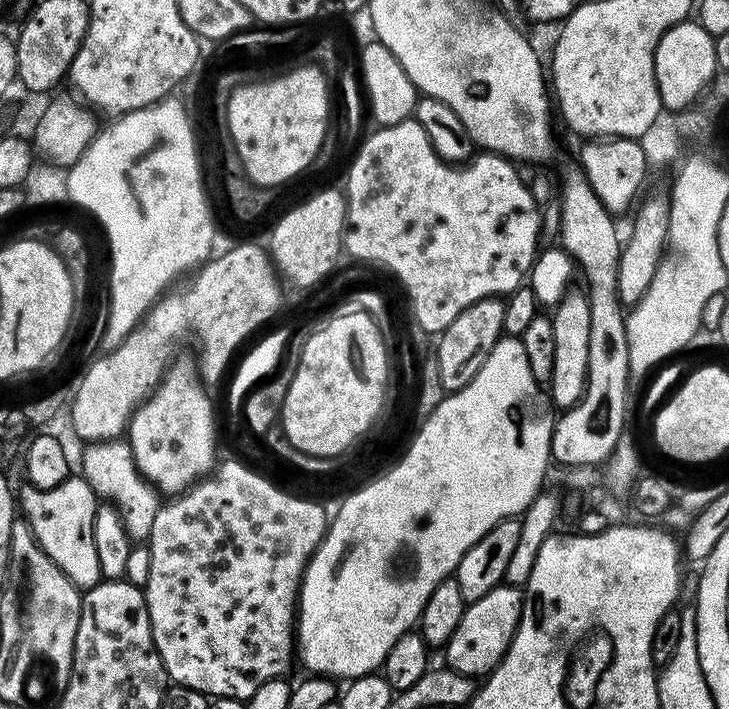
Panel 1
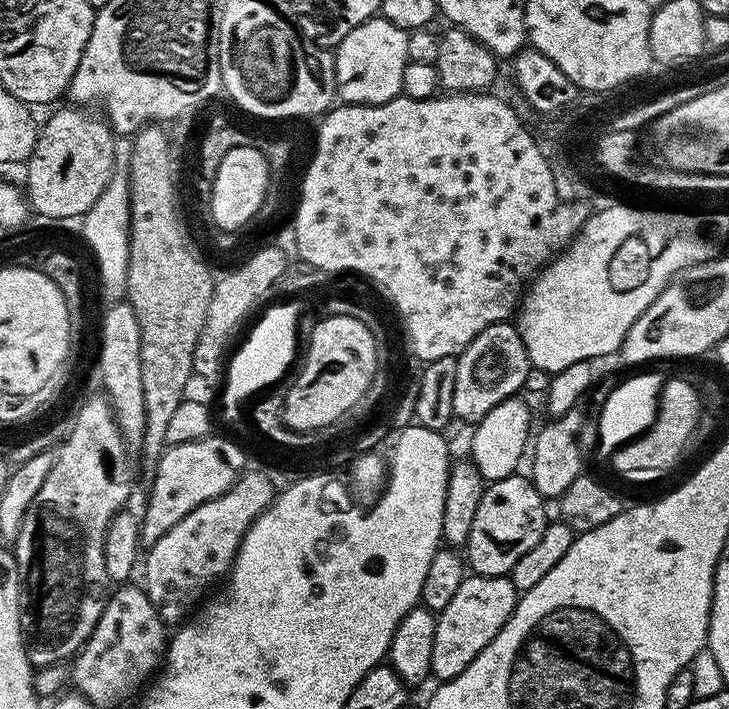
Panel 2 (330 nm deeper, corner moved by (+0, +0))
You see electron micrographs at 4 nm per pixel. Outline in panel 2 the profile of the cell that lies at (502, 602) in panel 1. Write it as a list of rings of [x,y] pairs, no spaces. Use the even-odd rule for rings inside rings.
[[[475,574],[465,575],[462,586],[458,586],[458,591],[454,593],[454,599],[446,605],[446,610],[442,610],[436,617],[436,629],[434,630],[434,646],[432,647],[432,670],[431,675],[437,676],[437,681],[453,680],[494,642],[498,630],[506,626],[506,622],[512,617],[512,611],[516,608],[518,591],[511,578],[508,576],[478,576]]]

